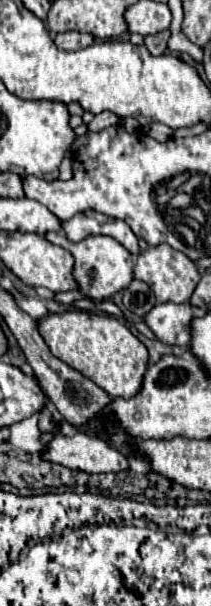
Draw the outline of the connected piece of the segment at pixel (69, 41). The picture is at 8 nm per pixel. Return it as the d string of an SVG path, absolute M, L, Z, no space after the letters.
M62 32L54 36L54 42L60 50L80 50L94 44L94 36L82 32Z

